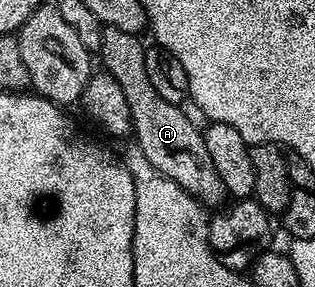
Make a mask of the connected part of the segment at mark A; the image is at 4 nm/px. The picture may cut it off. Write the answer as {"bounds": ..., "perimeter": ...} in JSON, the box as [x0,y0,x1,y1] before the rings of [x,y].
{"bounds":[99,28,227,208],"perimeter":[[[109,28],[102,33],[99,51],[99,57],[105,61],[104,69],[119,84],[119,88],[123,88],[123,96],[129,105],[131,134],[137,137],[134,138],[135,144],[155,169],[175,180],[175,184],[182,186],[192,198],[209,208],[220,207],[227,195],[223,180],[219,180],[219,172],[215,172],[215,164],[211,164],[205,135],[198,123],[187,120],[184,109],[178,103],[163,100],[163,96],[155,92],[151,79],[147,77],[146,43],[141,40],[131,32]]]}

